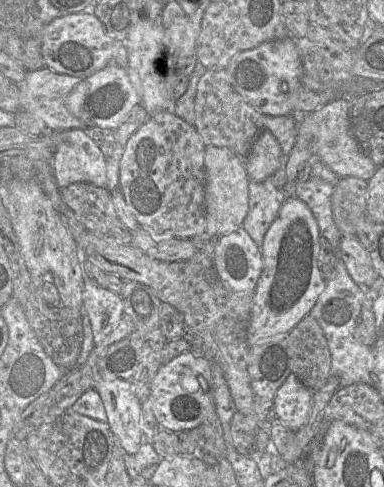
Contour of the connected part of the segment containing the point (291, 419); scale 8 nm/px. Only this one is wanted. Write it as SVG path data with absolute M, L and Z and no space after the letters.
M291 373L273 398L276 417L293 431L301 429L308 421L314 392Z

